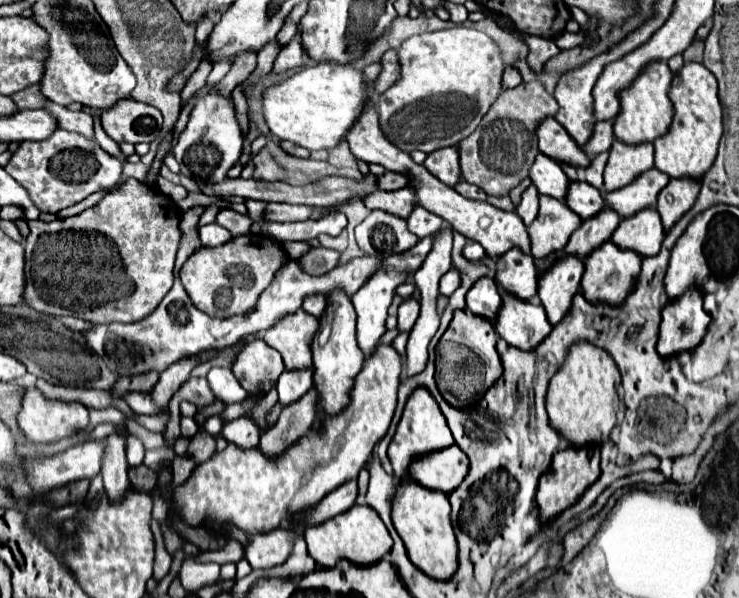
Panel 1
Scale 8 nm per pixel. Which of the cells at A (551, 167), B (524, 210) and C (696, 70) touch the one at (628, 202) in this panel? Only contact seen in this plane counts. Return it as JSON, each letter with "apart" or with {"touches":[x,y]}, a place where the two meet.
{"A":"apart","B":"apart","C":{"touches":[662,172]}}

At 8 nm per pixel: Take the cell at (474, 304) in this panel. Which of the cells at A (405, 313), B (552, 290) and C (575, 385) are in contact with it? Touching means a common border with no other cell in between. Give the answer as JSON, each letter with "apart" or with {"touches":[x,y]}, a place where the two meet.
{"A":"apart","B":"apart","C":"apart"}

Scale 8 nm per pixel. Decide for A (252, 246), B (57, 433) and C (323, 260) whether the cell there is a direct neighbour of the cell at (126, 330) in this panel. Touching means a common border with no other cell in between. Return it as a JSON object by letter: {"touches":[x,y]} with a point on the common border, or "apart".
{"A":{"touches":[232,315]},"B":"apart","C":{"touches":[314,275]}}

